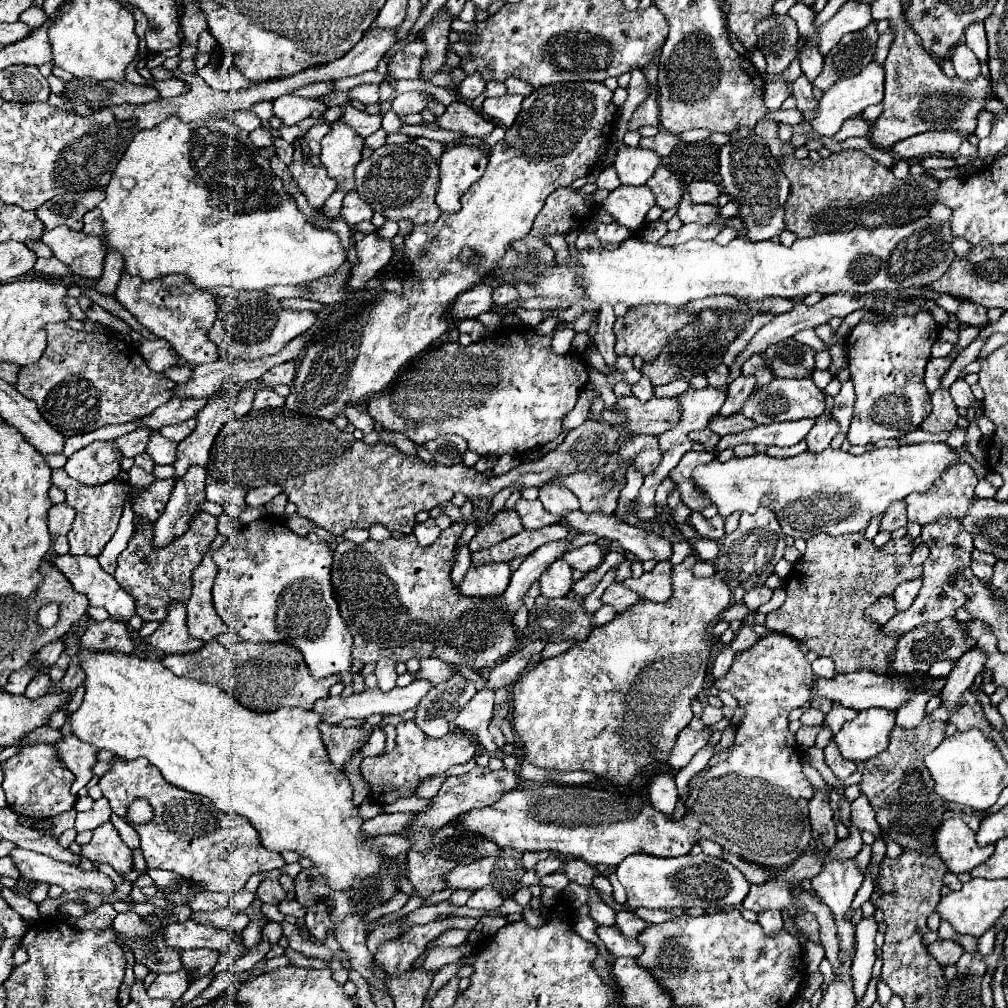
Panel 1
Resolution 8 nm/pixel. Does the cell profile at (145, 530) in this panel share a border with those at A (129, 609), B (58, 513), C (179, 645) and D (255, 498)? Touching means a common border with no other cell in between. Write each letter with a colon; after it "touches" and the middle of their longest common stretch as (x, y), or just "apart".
A: touches (126, 591)
B: apart
C: touches (169, 604)
D: apart

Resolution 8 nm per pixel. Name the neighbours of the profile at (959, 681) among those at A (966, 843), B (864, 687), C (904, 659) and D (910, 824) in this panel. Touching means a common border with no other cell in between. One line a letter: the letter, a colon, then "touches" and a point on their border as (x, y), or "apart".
A: apart
B: touches (943, 686)
C: touches (965, 652)
D: touches (936, 720)

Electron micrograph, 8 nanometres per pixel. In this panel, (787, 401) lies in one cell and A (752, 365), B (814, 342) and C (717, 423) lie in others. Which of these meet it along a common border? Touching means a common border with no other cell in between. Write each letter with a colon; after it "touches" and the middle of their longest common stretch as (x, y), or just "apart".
A: touches (765, 384)
B: apart
C: touches (748, 418)

